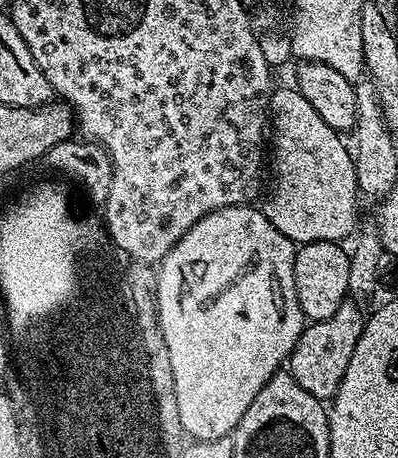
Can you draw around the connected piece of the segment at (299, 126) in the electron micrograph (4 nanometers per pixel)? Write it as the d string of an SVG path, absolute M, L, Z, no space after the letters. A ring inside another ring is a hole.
M275 88L270 95L269 112L272 114L272 137L274 133L274 182L269 182L268 192L261 202L262 214L287 239L298 245L307 245L313 241L345 242L350 228L358 221L358 205L360 190L358 187L357 167L351 150L341 141L339 130L328 127L320 115L316 115L316 107L304 99L297 88Z

